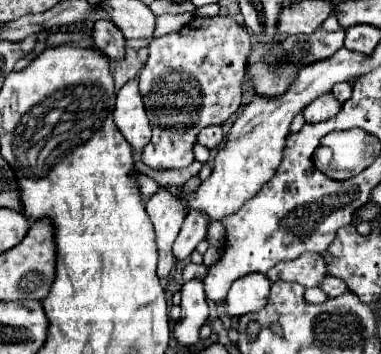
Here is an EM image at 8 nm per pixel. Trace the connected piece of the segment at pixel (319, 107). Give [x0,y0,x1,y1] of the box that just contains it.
[302,93,340,123]

